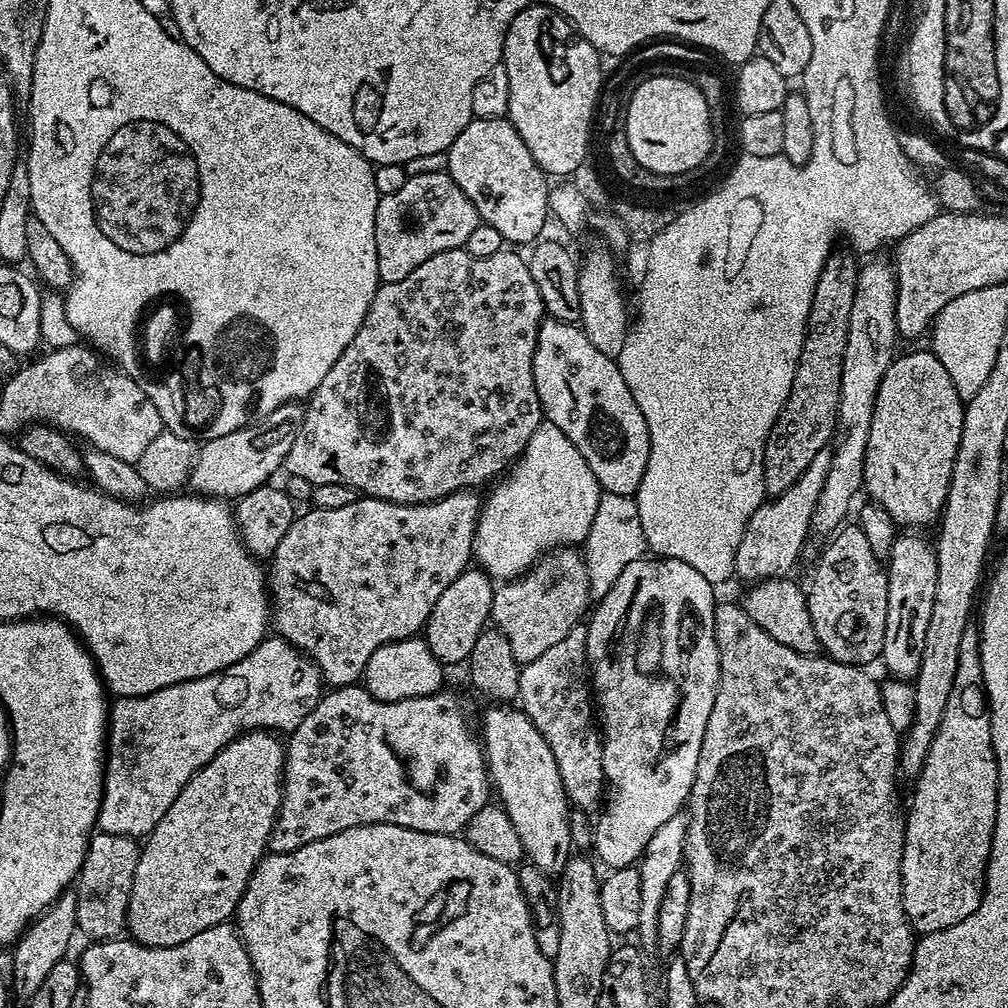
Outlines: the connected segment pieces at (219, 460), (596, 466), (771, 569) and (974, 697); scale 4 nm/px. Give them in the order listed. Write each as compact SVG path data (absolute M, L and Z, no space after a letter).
M300 402L283 404L267 413L257 424L248 424L245 428L236 426L230 432L222 432L220 437L207 439L199 445L196 461L192 467L190 488L193 493L209 498L223 498L232 502L237 498L250 494L250 490L262 487L273 479L276 471L284 468L286 454L290 454L290 446L294 446L294 438L298 438L298 430L304 421L305 405Z
M548 318L538 330L534 386L547 423L558 426L578 446L578 454L594 470L601 489L635 497L646 473L651 442L646 419L622 378L619 363L597 350L583 328Z
M831 443L818 450L813 461L789 490L765 501L753 512L735 556L734 569L738 578L748 580L747 582L759 582L781 579L791 573L789 571L804 546L806 536L811 533L813 512L818 497L825 488L826 475L829 474L833 461L833 450Z
M969 622L962 634L962 646L958 650L958 670L954 670L954 686L950 686L950 698L946 702L946 710L942 714L942 722L934 734L930 750L926 754L926 762L915 777L916 789L912 792L912 805L906 808L906 827L904 830L904 849L900 863L900 881L902 882L902 902L904 913L913 933L927 934L946 930L974 914L978 910L980 900L984 896L984 873L988 870L988 859L992 849L992 835L996 825L996 803L998 802L998 760L994 758L997 745L990 738L990 714L988 713L988 696L984 693L984 679L980 665L980 630L975 623Z

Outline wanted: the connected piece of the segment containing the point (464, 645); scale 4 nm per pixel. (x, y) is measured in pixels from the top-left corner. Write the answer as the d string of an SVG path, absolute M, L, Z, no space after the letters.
M476 566L465 568L446 590L442 590L438 602L434 602L434 610L430 610L430 618L423 626L424 639L431 652L446 666L465 663L485 628L489 627L492 619L492 603L496 588L494 581L487 572Z

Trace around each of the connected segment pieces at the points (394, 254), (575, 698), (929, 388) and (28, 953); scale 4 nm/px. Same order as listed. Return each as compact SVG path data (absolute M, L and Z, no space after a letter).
M447 171L434 174L418 174L409 176L400 190L394 194L381 196L376 215L376 245L378 246L378 274L381 284L402 282L406 274L418 270L426 258L434 258L434 254L464 248L470 234L482 223L478 210L466 194L462 194L462 186L454 182L454 178Z
M587 627L570 630L562 642L521 667L518 704L530 722L538 726L538 734L546 738L550 750L554 750L554 762L558 762L558 774L562 774L562 786L571 807L595 813L601 807L606 781L602 766L604 746L590 695Z
M931 350L925 352L908 352L905 356L897 355L893 359L892 365L886 370L886 374L880 383L880 389L876 395L876 405L874 406L874 414L870 422L870 434L866 442L866 458L864 459L864 482L863 491L869 492L871 503L880 504L882 510L886 510L886 514L898 526L906 527L908 530L920 530L923 524L935 525L939 521L940 514L944 510L946 502L946 494L950 490L950 478L952 477L952 467L954 466L954 458L958 454L958 442L962 438L962 422L964 421L964 405L965 401L961 400L958 390L954 386L954 382L950 378L950 374L946 374L946 366L942 366L942 362L938 362L936 353Z
M69 890L24 929L24 933L11 949L14 958L13 974L10 977L11 991L15 995L17 992L24 1002L31 1001L38 986L42 986L46 974L50 974L50 970L54 970L54 966L58 966L58 962L69 955L68 947L72 944L72 935L75 937L77 932L76 894Z

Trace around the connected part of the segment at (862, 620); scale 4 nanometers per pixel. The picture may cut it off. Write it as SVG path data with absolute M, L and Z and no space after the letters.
M859 523L841 527L829 540L832 541L825 546L816 564L812 585L806 588L814 634L818 634L821 649L831 659L868 666L871 660L881 659L886 634L888 574L874 550L870 550L870 542L862 534Z

